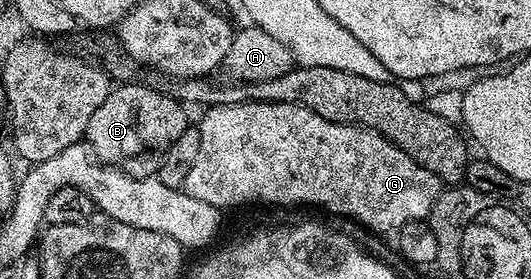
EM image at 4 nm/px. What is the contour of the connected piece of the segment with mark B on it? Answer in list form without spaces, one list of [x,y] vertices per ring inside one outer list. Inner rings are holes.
[[[119,84],[112,89],[111,94],[105,100],[97,112],[89,119],[85,141],[89,147],[90,153],[94,154],[100,162],[104,164],[118,164],[128,174],[136,176],[152,169],[153,163],[158,159],[171,145],[181,132],[185,132],[189,125],[189,119],[184,107],[181,105],[178,97],[162,94],[159,90],[154,90],[151,86],[139,86],[140,84]]]

